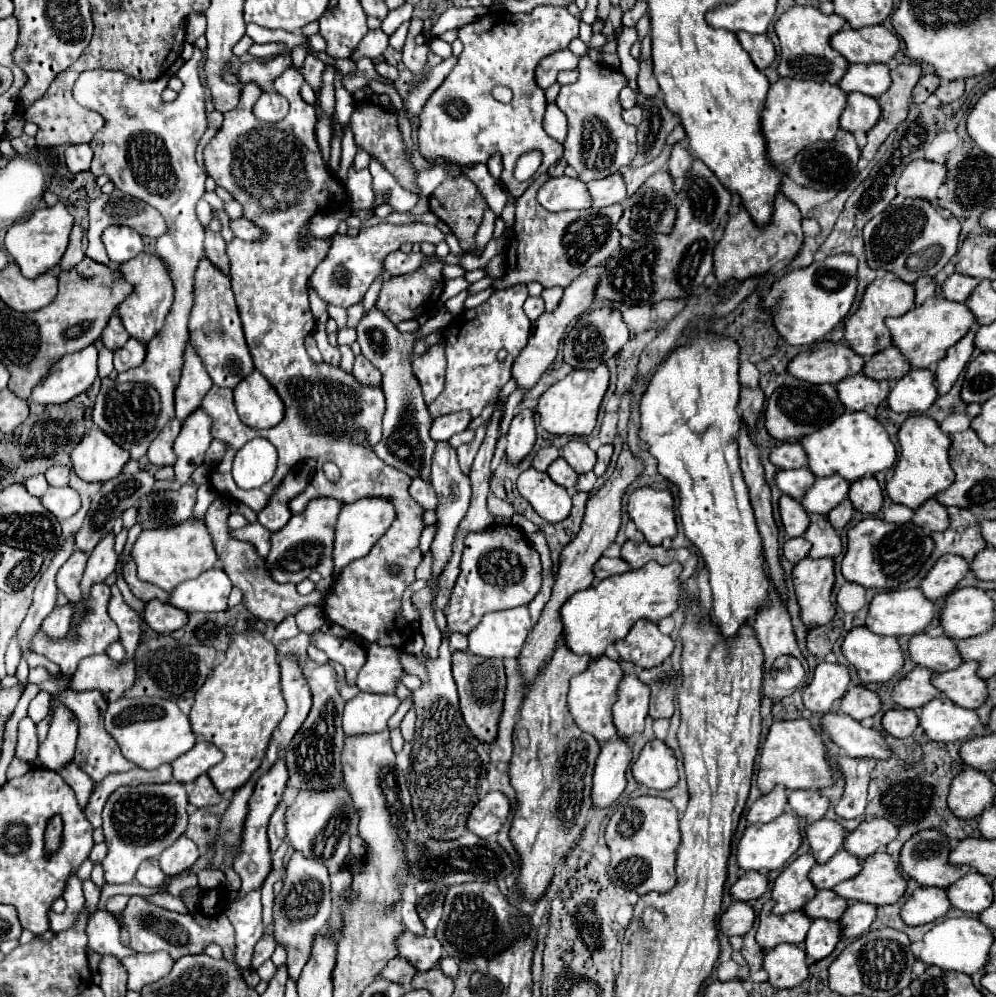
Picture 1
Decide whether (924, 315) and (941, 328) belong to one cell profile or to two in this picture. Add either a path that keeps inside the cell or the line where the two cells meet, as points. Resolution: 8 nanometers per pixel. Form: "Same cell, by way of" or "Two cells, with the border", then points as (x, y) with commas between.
Same cell, by way of (933, 324)

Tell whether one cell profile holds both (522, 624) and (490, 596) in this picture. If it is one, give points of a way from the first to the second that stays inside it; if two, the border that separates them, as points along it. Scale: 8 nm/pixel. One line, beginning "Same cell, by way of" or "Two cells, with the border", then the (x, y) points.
Two cells, with the border (467, 634), (480, 623), (486, 613), (513, 609), (522, 605), (528, 606)

